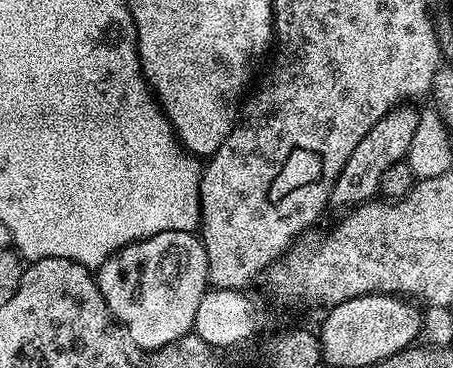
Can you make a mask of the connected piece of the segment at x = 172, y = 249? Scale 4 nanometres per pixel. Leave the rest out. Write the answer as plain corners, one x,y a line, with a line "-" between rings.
165,230
149,238
139,240
136,244
127,244
113,253
97,270
99,289
105,298
111,315
121,325
126,339
139,348
154,350
173,342
194,329
197,306
202,296
209,289
207,278
207,259
205,246
194,231

